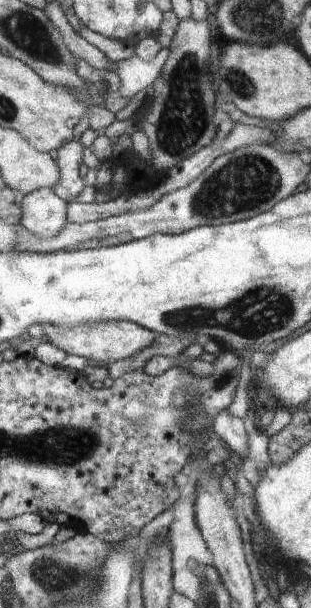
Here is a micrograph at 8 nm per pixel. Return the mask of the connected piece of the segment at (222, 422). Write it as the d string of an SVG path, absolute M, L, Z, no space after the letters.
M227 409L213 420L215 436L222 442L228 444L232 454L238 454L243 460L249 457L249 440L243 420L229 413Z

